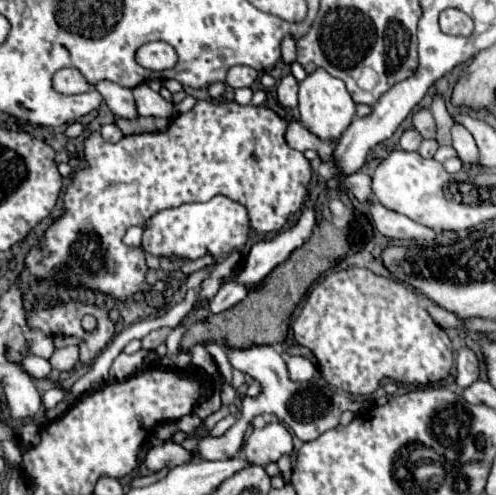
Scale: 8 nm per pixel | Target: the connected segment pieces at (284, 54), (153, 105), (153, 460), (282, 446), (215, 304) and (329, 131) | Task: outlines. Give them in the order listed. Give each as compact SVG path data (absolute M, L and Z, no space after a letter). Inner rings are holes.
M287 36L281 44L281 60L285 64L293 64L295 62L295 40L291 36Z
M139 84L133 88L133 96L141 116L155 116L155 118L169 118L173 114L173 102L163 100L157 92L153 92L147 84Z
M173 442L153 446L145 456L145 464L149 472L159 472L163 468L173 468L173 466L187 464L187 462L191 462L191 452L187 452L185 448Z
M279 422L267 424L265 428L253 430L243 446L243 454L251 464L267 466L277 462L281 456L293 456L293 442L287 428Z
M229 280L217 296L211 298L211 312L223 312L231 306L235 306L237 302L241 302L249 292L249 286L241 284L241 282L235 282L235 280Z
M315 70L299 84L299 112L301 124L321 140L339 140L355 116L355 102L351 100L345 82L329 76L323 70Z

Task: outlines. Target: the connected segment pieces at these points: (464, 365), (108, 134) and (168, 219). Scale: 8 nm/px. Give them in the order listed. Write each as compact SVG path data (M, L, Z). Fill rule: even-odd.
M461 348L457 352L457 386L467 388L479 378L479 360L469 348Z
M107 124L107 126L103 126L101 136L103 136L107 142L119 142L119 140L123 138L123 132L121 132L115 124Z
M215 196L203 204L185 204L157 212L145 228L143 250L153 256L179 256L179 258L201 258L213 254L215 262L225 260L233 250L243 248L249 238L249 214L247 208L227 196Z

